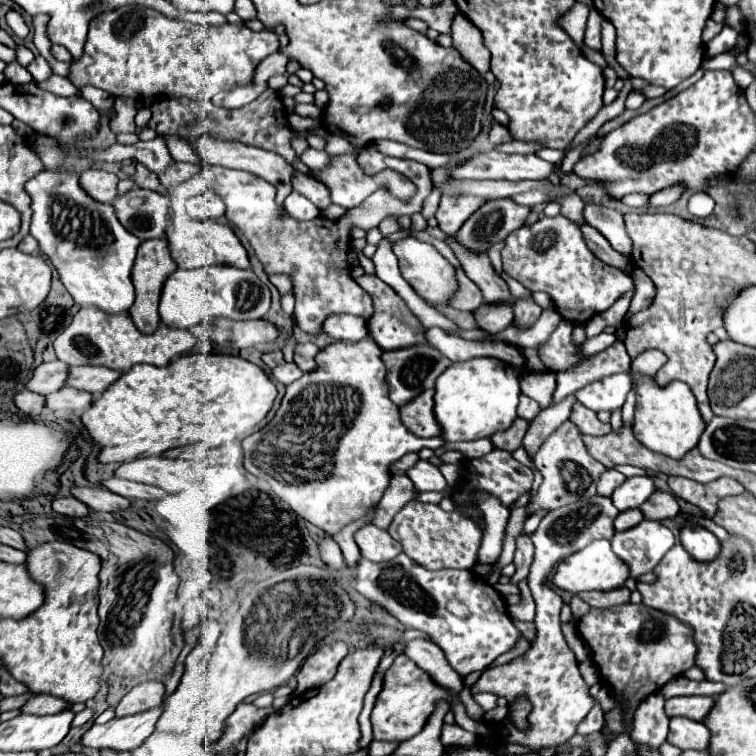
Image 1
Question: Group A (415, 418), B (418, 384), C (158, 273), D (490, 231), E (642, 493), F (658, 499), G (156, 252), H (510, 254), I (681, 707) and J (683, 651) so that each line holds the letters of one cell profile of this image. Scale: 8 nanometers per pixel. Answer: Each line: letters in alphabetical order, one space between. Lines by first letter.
A
B
C G
D
E
F
H
I
J

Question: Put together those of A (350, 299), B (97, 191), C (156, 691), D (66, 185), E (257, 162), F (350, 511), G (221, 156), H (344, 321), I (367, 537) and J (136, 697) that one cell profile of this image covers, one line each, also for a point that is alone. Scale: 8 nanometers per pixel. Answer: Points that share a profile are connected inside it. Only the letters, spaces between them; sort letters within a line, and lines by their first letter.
A
B
C J
D
E G
F
H
I

